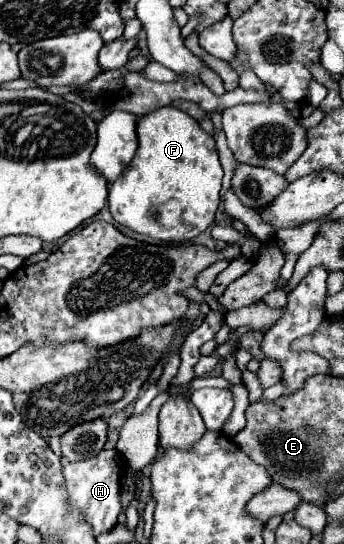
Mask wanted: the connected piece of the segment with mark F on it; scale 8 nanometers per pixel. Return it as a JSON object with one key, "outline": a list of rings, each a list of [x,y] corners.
{"outline":[[[163,106],[149,114],[143,114],[137,120],[137,138],[139,148],[131,164],[125,168],[123,176],[119,176],[109,186],[109,210],[115,222],[151,236],[155,240],[163,242],[183,242],[191,240],[203,230],[207,230],[215,218],[215,212],[219,208],[219,190],[221,190],[221,178],[223,168],[219,162],[219,154],[215,148],[215,140],[211,134],[207,134],[197,120],[193,120],[187,112]]]}

